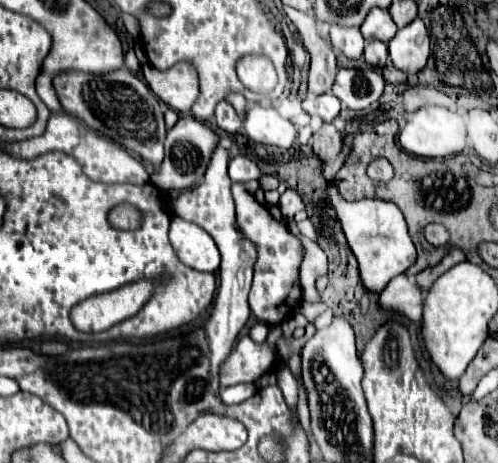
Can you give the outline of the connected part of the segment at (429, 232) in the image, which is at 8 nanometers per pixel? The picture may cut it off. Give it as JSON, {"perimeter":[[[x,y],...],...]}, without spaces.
{"perimeter":[[[428,224],[424,228],[424,236],[432,246],[444,246],[448,242],[448,230],[442,224]]]}

